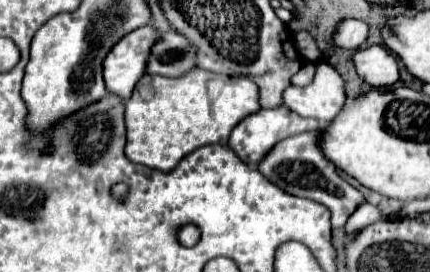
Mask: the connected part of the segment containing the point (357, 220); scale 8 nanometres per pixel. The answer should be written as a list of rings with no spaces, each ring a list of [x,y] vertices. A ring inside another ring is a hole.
[[[369,203],[361,204],[355,213],[349,217],[347,225],[345,225],[345,235],[353,235],[355,231],[375,223],[375,221],[381,221],[381,219],[387,219],[385,215],[381,215],[381,211],[376,206]]]

